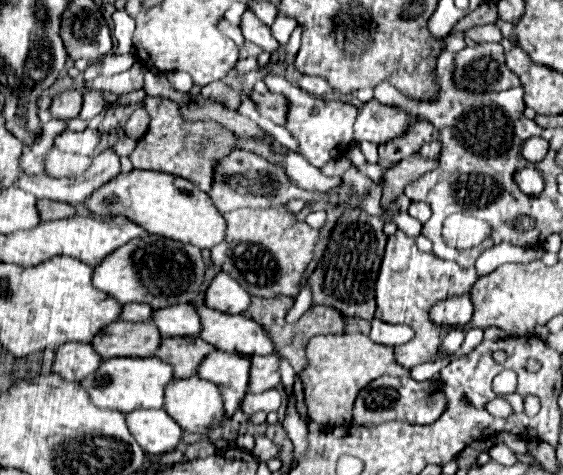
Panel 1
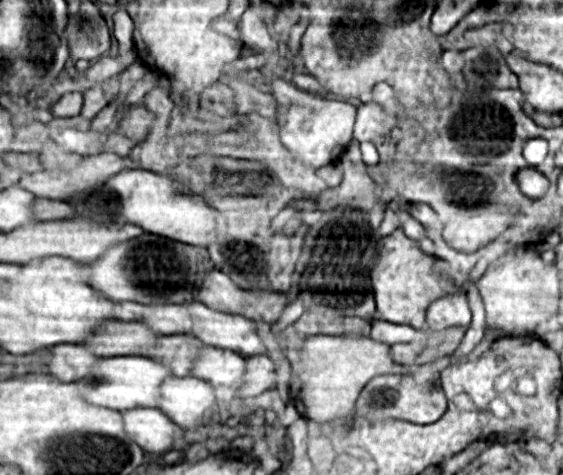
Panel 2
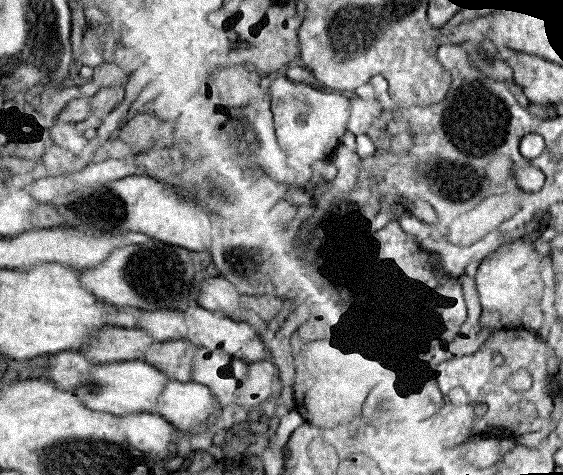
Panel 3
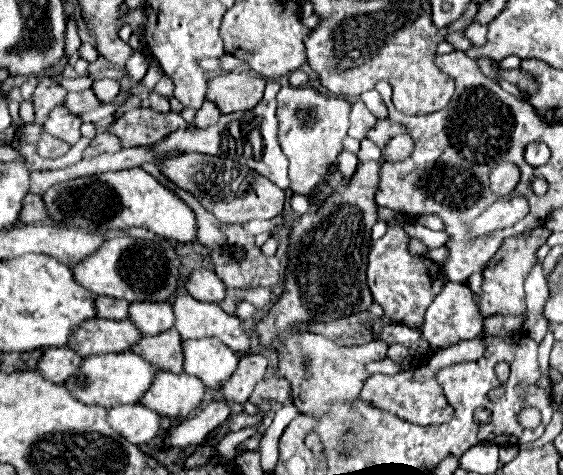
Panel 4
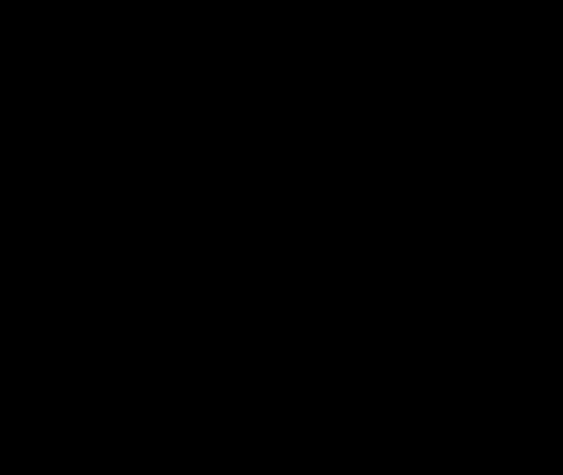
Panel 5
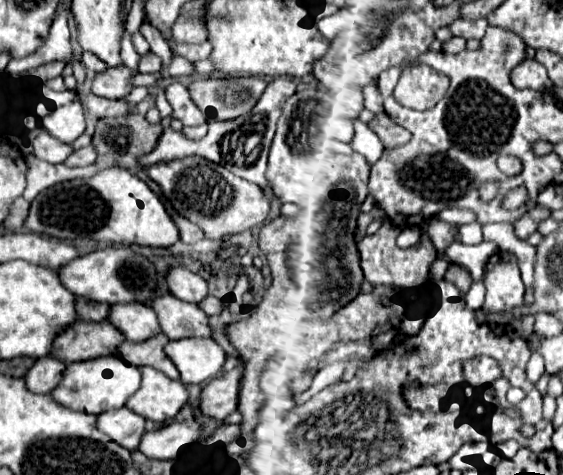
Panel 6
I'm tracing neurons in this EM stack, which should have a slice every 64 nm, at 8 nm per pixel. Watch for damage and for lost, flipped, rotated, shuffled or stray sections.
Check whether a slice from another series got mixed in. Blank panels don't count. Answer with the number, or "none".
none

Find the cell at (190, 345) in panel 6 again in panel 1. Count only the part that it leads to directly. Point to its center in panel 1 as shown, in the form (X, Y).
(230, 371)

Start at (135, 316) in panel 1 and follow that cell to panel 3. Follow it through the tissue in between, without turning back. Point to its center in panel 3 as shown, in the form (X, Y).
(122, 317)

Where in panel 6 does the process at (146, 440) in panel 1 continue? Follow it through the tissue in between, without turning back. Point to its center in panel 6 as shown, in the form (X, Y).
(126, 427)

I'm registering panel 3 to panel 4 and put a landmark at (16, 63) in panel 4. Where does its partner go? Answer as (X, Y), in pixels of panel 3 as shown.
(20, 70)

